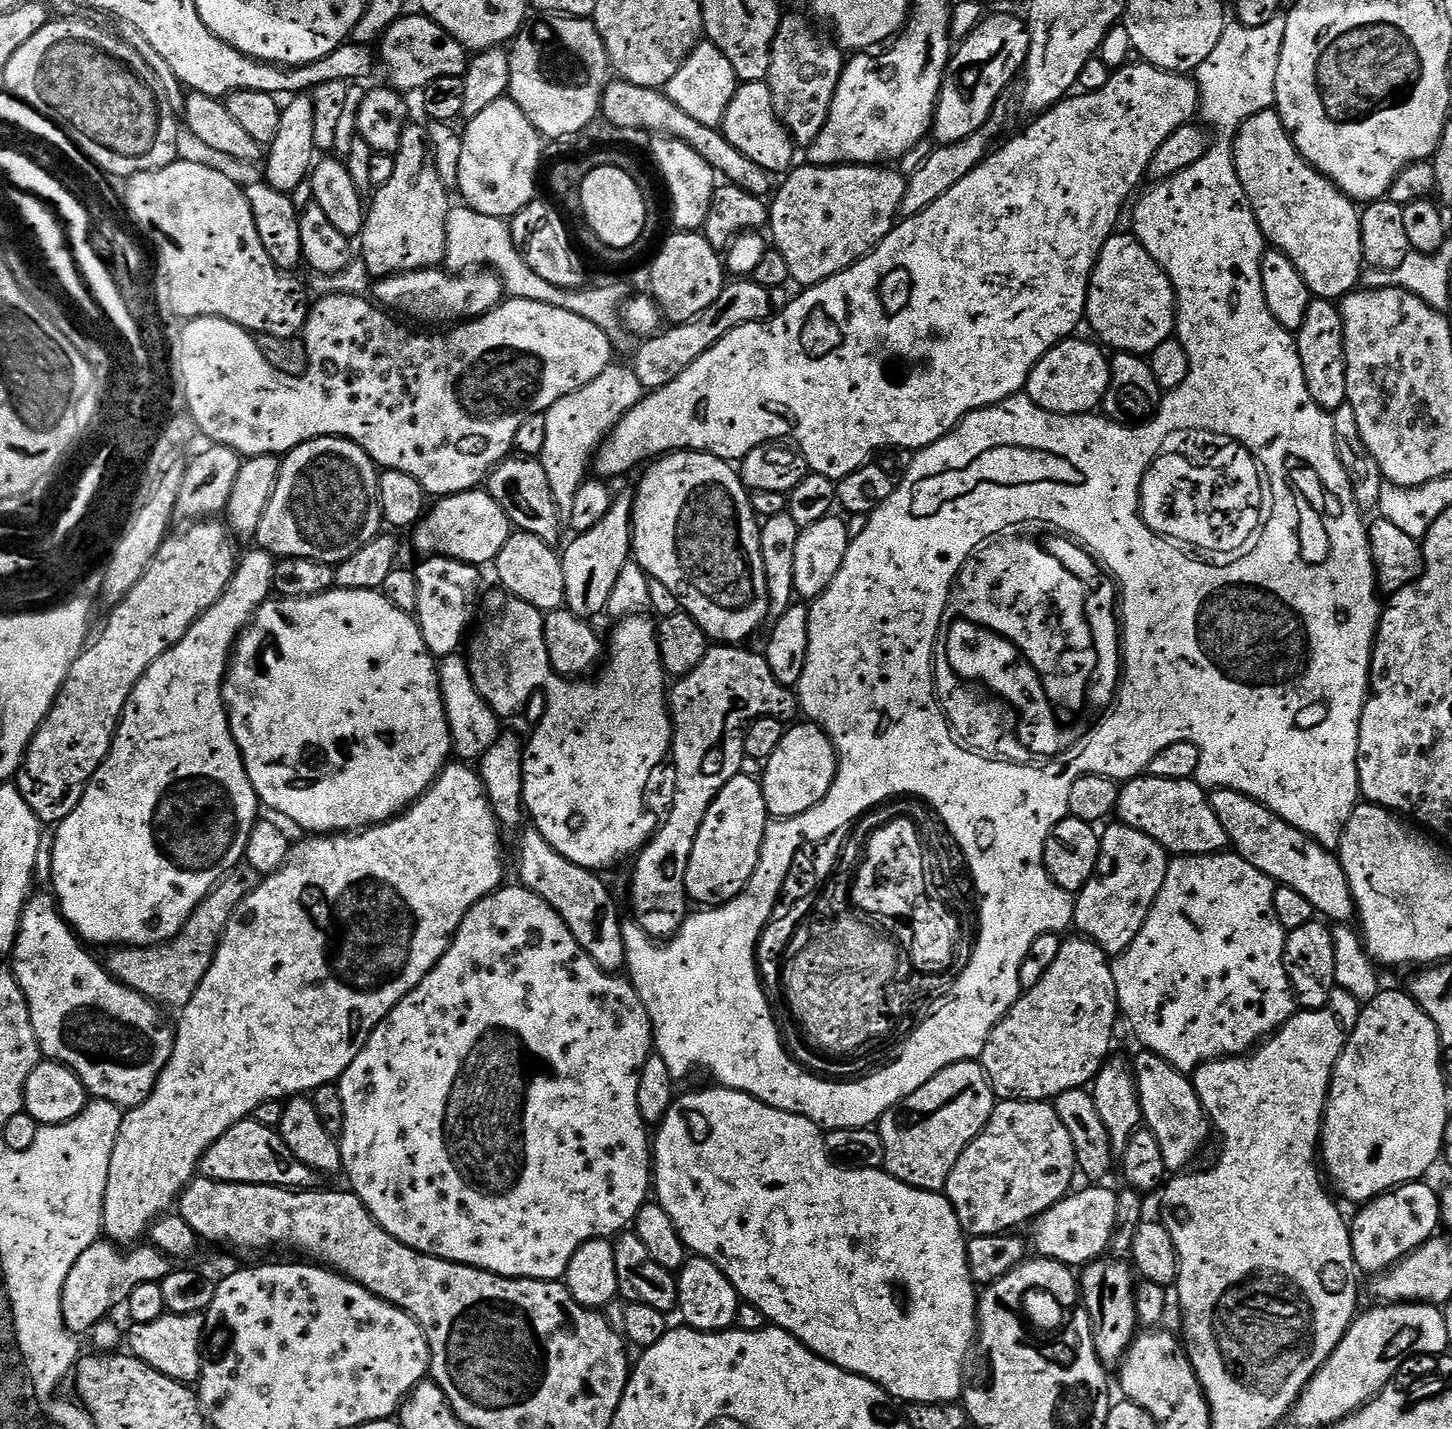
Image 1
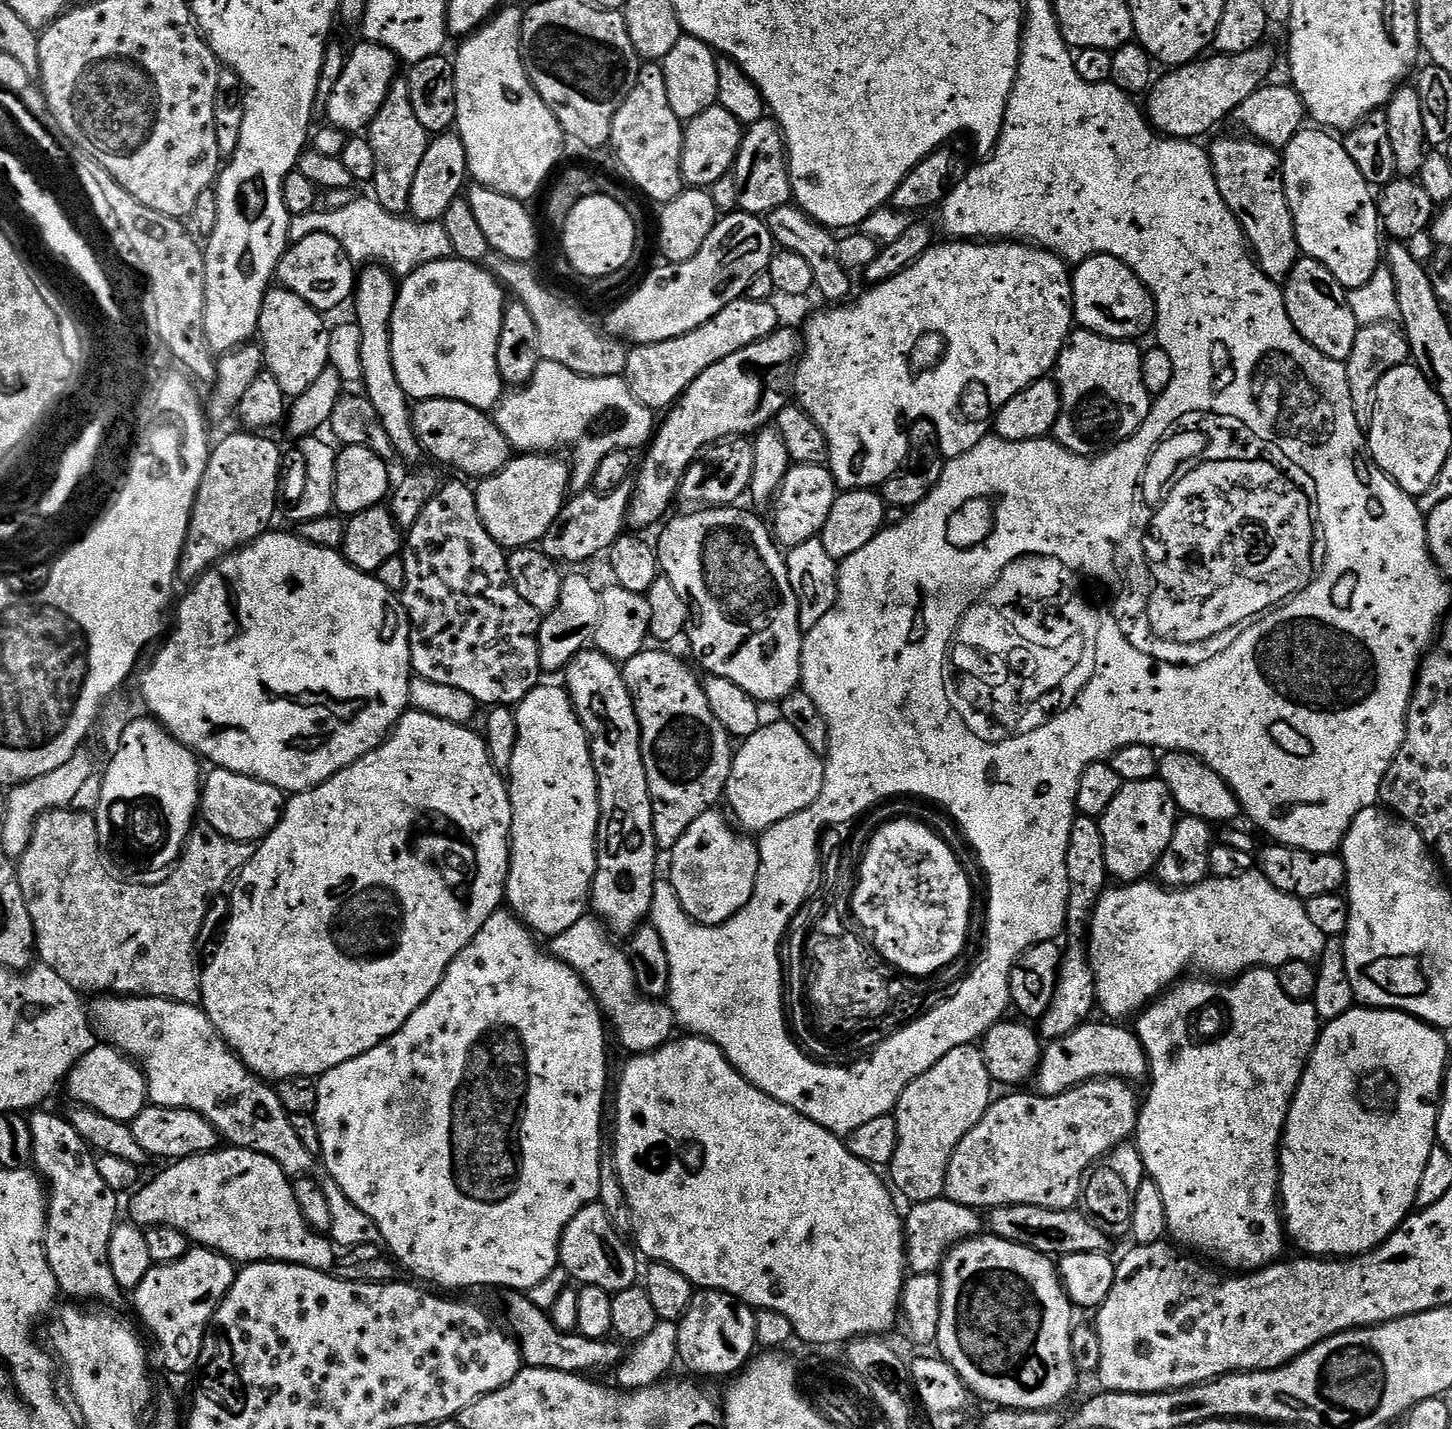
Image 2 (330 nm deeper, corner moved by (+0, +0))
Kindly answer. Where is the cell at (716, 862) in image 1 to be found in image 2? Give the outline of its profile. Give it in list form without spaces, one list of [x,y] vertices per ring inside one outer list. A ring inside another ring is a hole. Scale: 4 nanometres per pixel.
[[[720,810],[703,812],[670,850],[672,865],[666,873],[667,879],[674,886],[684,913],[698,924],[725,924],[743,910],[754,894],[760,869],[759,843],[737,830],[725,816]]]

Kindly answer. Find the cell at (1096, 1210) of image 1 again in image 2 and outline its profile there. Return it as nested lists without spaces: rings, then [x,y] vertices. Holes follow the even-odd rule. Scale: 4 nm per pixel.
[[[947,1198],[912,1204],[906,1212],[906,1264],[915,1274],[939,1273],[948,1251],[982,1232],[982,1216],[970,1206],[962,1206]]]

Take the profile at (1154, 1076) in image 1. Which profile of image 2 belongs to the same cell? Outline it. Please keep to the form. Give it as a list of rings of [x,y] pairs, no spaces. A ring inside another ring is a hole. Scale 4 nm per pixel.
[[[1116,1022],[1092,1023],[1081,1024],[1069,1036],[1051,1041],[1043,1049],[1038,1075],[1034,1080],[1034,1084],[1040,1087],[1037,1088],[1039,1095],[1057,1096],[1069,1092],[1071,1088],[1076,1088],[1087,1080],[1117,1076],[1119,1080],[1137,1082],[1136,1080],[1142,1079],[1143,1076],[1145,1079],[1149,1075],[1148,1056],[1131,1027],[1121,1026]]]

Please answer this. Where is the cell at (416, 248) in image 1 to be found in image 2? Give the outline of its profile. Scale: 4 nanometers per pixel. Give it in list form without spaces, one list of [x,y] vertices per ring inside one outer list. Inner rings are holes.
[[[407,79],[393,80],[384,99],[384,105],[378,110],[372,123],[368,125],[366,135],[374,150],[376,169],[370,184],[371,187],[376,187],[375,200],[390,212],[407,213],[414,174],[418,174],[418,165],[422,162],[422,154],[426,154],[430,139],[429,132],[424,129],[422,122],[418,122],[414,114]]]

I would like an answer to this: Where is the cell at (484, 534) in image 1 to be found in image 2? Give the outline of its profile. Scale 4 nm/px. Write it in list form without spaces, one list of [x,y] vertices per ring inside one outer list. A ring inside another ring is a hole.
[[[516,454],[493,476],[475,485],[476,505],[482,526],[501,548],[527,548],[543,541],[560,516],[570,496],[570,468],[560,460],[547,460],[544,454]]]

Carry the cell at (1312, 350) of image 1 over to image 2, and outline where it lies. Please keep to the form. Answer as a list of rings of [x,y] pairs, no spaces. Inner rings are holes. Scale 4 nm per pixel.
[[[1301,258],[1297,260],[1288,279],[1283,281],[1284,309],[1288,311],[1290,322],[1310,346],[1322,350],[1330,358],[1347,361],[1350,350],[1354,348],[1354,338],[1358,327],[1354,310],[1350,310],[1349,289],[1340,285],[1338,278],[1322,266],[1322,262]]]

